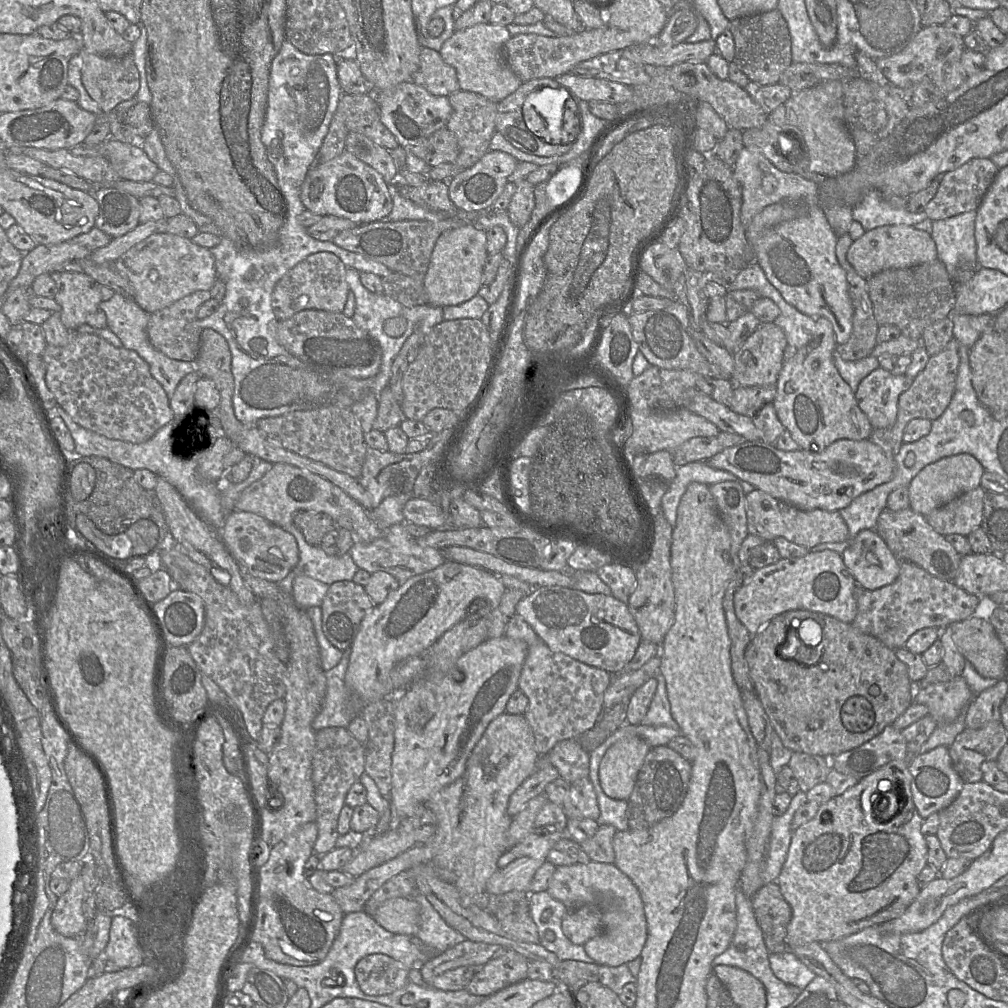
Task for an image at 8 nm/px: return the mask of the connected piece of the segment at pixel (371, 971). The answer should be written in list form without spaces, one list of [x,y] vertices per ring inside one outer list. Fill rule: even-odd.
[[[372,954],[361,959],[355,967],[355,974],[361,990],[372,996],[391,994],[409,981],[427,986],[420,970],[408,969],[386,954]]]

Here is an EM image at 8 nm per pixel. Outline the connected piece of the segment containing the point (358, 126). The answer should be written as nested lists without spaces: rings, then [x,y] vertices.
[[[343,93],[336,117],[344,122],[348,132],[361,133],[388,150],[399,146],[397,138],[381,121],[374,95]]]

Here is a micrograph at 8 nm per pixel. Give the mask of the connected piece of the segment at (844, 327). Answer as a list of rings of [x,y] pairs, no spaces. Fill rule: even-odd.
[[[756,146],[744,147],[732,167],[741,186],[741,222],[745,228],[765,207],[780,201],[797,202],[799,216],[763,232],[751,245],[754,260],[783,298],[801,313],[827,318],[838,345],[848,341],[853,327],[854,308],[849,296],[846,271],[836,256],[837,235],[820,206],[819,185],[795,172],[775,167]]]

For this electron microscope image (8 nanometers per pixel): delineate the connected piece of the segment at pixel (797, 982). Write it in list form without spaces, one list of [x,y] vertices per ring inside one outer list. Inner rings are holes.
[[[791,951],[769,954],[770,967],[775,976],[784,983],[804,989],[815,977],[810,970]]]

